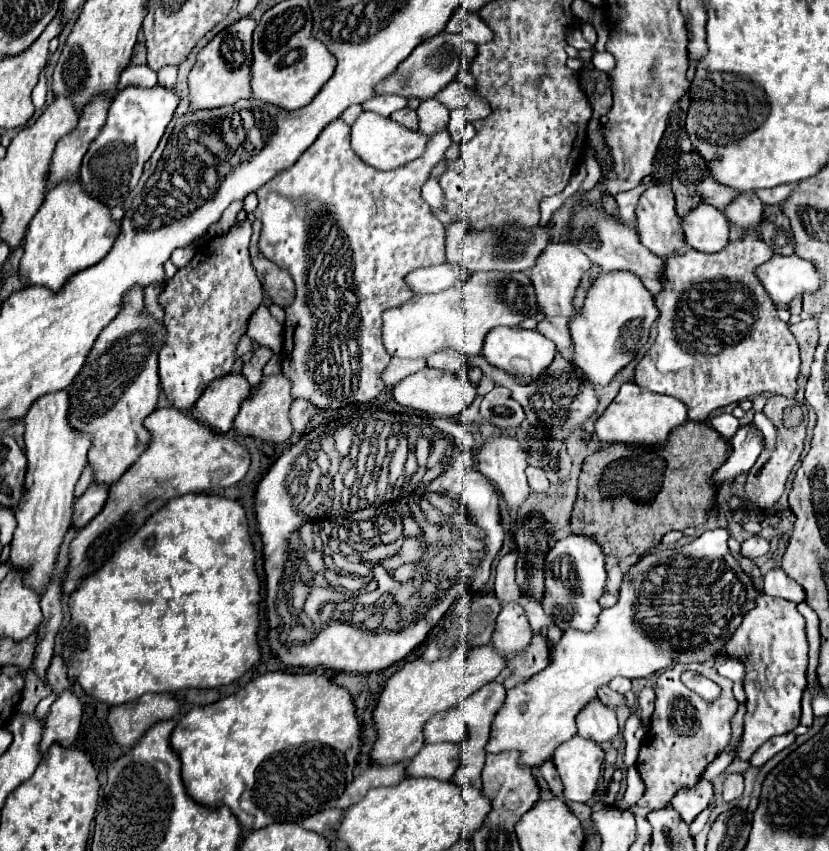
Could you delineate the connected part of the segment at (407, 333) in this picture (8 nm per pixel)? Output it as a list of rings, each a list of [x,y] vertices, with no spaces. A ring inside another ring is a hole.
[[[474,272],[468,274],[466,282],[456,282],[452,288],[446,288],[436,294],[424,294],[408,300],[406,304],[384,312],[382,342],[390,356],[398,358],[428,358],[432,352],[456,350],[462,356],[478,356],[482,352],[484,338],[488,330],[496,326],[518,326],[526,316],[536,316],[538,302],[530,278],[524,272]]]

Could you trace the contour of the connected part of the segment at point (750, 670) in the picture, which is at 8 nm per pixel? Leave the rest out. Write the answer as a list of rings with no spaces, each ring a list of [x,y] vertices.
[[[760,594],[756,596],[756,606],[744,614],[742,624],[726,642],[726,656],[744,664],[746,714],[744,734],[736,748],[740,760],[750,760],[750,756],[766,740],[792,732],[800,724],[800,700],[806,690],[808,666],[808,642],[804,626],[804,616],[796,610],[794,602]]]

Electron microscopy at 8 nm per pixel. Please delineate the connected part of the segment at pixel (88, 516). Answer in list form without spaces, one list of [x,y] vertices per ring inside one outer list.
[[[92,484],[80,498],[76,498],[72,504],[70,528],[84,528],[84,524],[88,524],[88,520],[92,520],[92,516],[96,516],[96,512],[100,512],[106,496],[108,496],[106,486]]]

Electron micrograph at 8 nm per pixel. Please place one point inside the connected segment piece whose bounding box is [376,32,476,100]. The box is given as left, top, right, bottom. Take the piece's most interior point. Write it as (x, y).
(435, 62)

